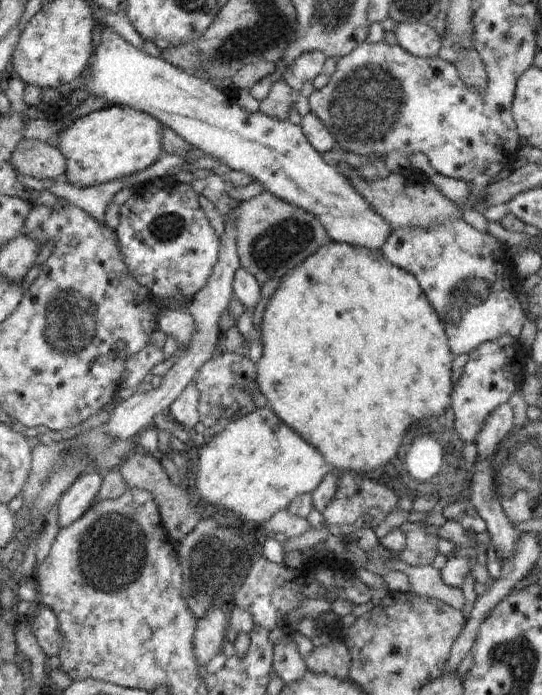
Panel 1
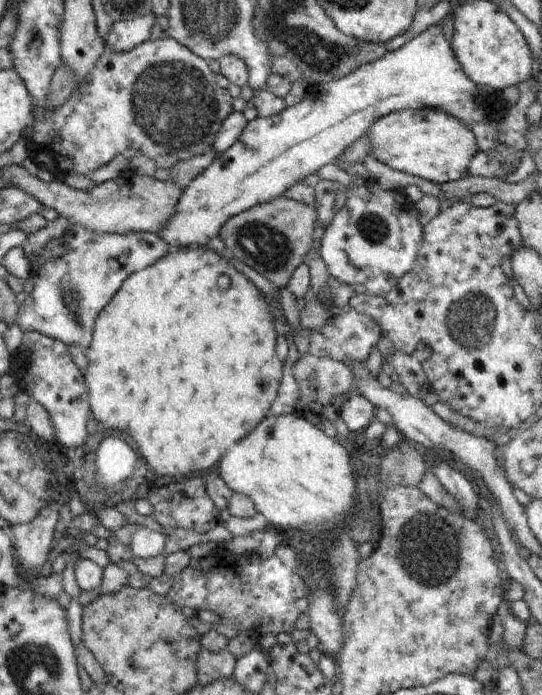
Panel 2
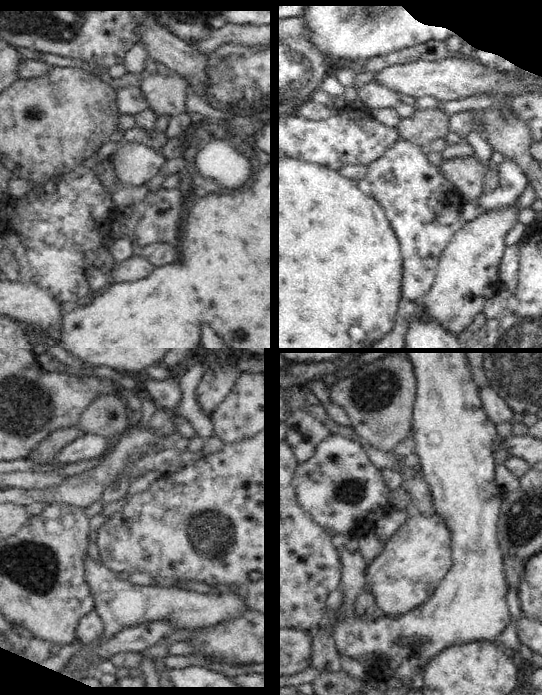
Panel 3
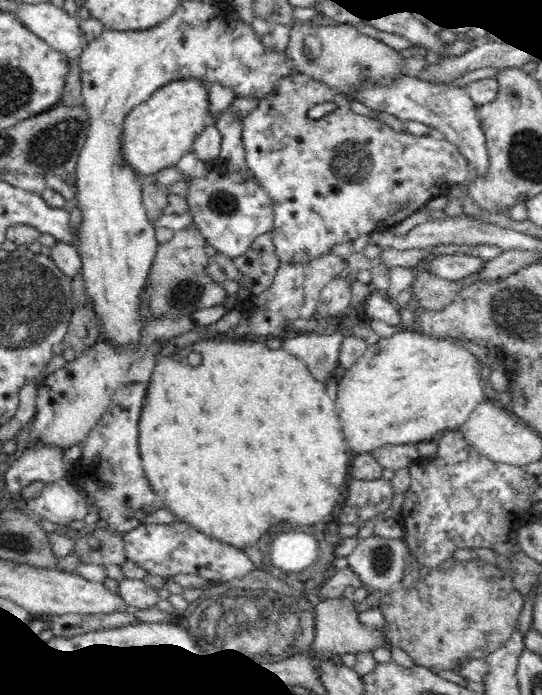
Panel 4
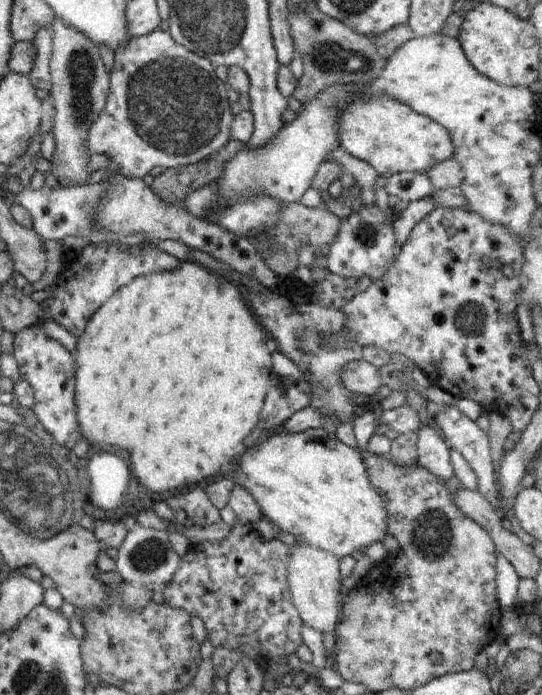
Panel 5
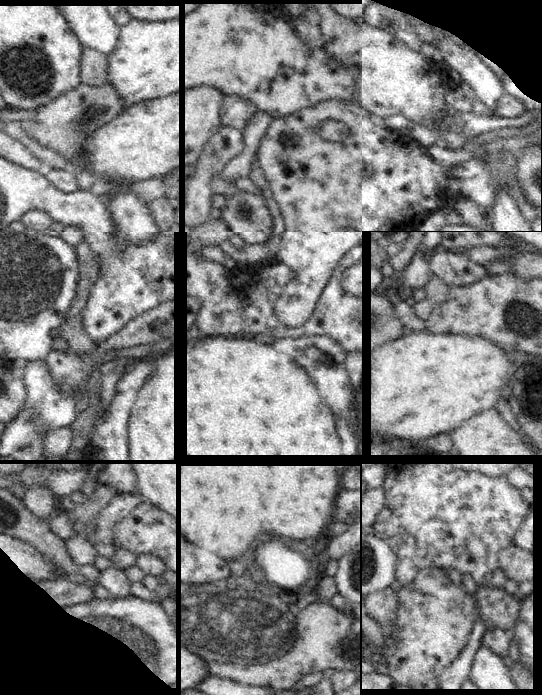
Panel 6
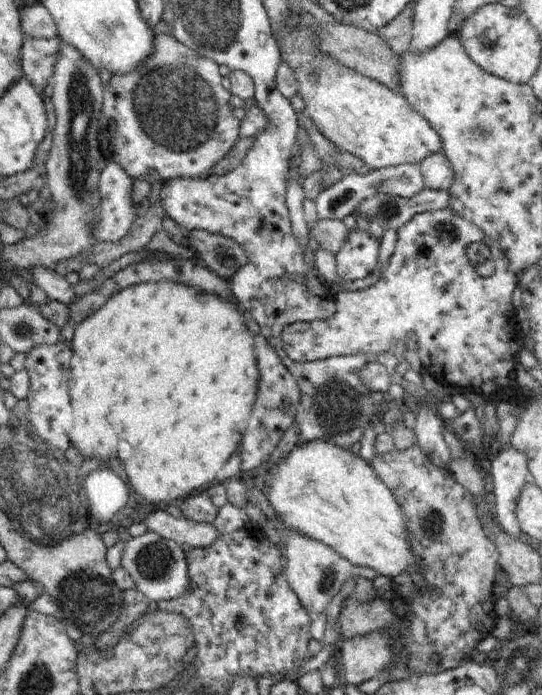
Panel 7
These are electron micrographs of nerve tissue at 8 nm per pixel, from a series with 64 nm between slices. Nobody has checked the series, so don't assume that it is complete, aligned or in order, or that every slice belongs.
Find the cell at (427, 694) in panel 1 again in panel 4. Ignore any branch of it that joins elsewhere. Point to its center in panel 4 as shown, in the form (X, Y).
(500, 683)

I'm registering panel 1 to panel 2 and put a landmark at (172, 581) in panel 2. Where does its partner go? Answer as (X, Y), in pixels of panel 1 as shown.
(369, 581)

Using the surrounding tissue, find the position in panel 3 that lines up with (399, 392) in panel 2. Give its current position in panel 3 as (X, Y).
(172, 439)

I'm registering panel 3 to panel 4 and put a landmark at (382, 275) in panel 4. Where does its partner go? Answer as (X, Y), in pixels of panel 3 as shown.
(164, 427)

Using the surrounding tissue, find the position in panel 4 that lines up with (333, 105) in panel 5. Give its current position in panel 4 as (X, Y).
(97, 167)

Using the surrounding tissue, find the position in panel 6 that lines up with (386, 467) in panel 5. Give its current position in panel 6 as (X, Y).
(445, 318)

